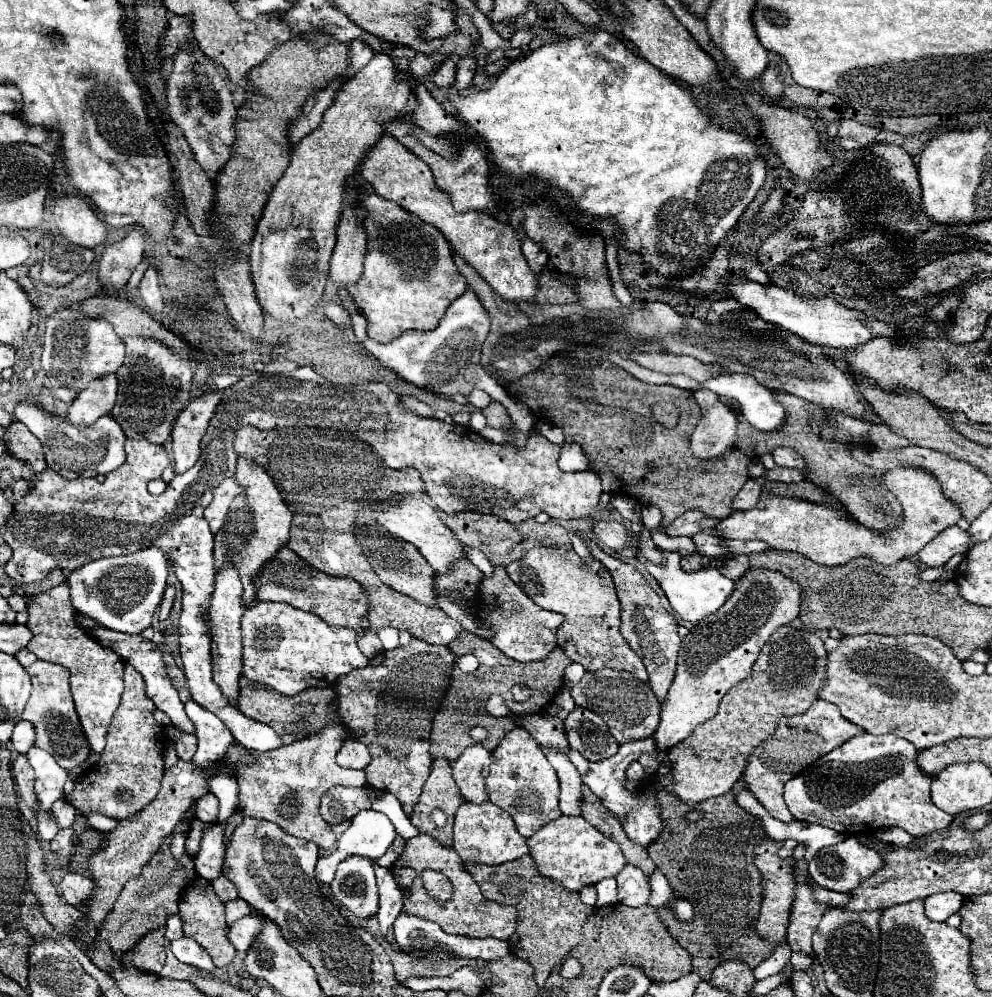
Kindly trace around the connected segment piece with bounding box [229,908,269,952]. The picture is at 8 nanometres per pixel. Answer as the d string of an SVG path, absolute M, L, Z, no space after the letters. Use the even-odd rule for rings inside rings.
M255 908L243 916L241 920L233 922L229 926L229 940L233 942L233 946L241 952L247 952L251 948L251 944L255 942L255 938L263 932L265 924L269 924L269 918L265 918L261 912L257 912Z

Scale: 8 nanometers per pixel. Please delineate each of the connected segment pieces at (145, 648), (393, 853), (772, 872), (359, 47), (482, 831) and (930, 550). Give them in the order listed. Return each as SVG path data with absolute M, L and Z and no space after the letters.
M83 616L83 620L79 620L79 622L85 624L85 628L91 628L91 632L93 632L95 638L99 638L105 646L113 648L125 662L129 662L129 664L143 676L143 680L147 682L147 684L145 684L145 692L147 692L149 698L155 702L155 706L157 706L159 710L163 710L163 712L175 722L175 726L179 726L181 730L193 732L193 724L189 724L189 718L185 716L183 702L181 702L177 690L171 686L171 680L169 680L169 676L167 676L167 666L165 666L165 662L163 662L163 656L161 656L159 648L157 648L151 640L145 640L145 638L141 638L141 636L125 636L125 634L113 632L113 630L109 630L109 628L97 624L97 622L93 622L91 618L85 618L85 616Z
M399 836L399 838L393 842L393 848L389 848L389 852L385 852L385 854L377 860L377 864L379 864L379 866L385 866L385 868L391 868L393 862L397 860L397 856L401 854L401 844L405 844L405 840Z
M763 840L755 848L755 866L761 870L761 876L763 876L763 906L761 906L761 914L759 914L759 920L757 920L757 932L765 940L769 940L773 946L779 944L779 942L785 942L787 926L789 926L789 914L791 914L791 908L793 908L795 890L797 890L793 868L789 866L791 862L781 860L777 856L781 846L783 846L781 842Z
M353 40L351 42L351 64L347 70L347 78L357 74L369 60L375 56L375 50L365 40Z
M463 802L455 814L455 852L461 856L463 862L473 862L473 864L505 864L511 860L517 860L529 852L527 838L523 838L517 828L513 818L495 806L493 802L483 802L483 804L473 804L473 802Z
M949 526L929 544L925 544L925 548L919 552L919 558L927 566L943 566L955 554L967 554L971 546L973 536L969 536L967 530L961 530L959 526Z

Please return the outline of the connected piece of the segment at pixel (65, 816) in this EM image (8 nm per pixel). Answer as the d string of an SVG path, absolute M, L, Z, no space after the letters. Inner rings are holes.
M55 802L51 808L51 818L57 822L59 828L69 828L75 822L77 810L69 802Z

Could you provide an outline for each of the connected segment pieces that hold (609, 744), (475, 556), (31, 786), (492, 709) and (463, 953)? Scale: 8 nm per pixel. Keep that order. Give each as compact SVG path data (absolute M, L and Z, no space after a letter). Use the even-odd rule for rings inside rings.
M581 706L571 710L565 720L565 730L571 748L591 762L611 757L619 750L619 744L611 736L607 724L593 710Z
M467 548L467 558L469 558L485 576L493 576L493 566L491 566L491 562L489 562L477 548Z
M17 754L13 760L13 778L19 786L19 794L21 798L29 804L29 808L37 806L37 794L35 794L35 776L33 776L33 768L27 762L25 754Z
M493 696L487 702L487 712L493 716L511 716L511 712L507 710L507 706L501 702L501 696Z
M399 914L399 918L393 924L395 940L399 948L411 956L413 962L423 964L427 968L435 968L439 964L447 964L451 960L465 960L465 958L481 958L485 962L497 960L509 954L509 946L505 940L499 938L471 938L471 936L459 936L459 934L447 934L443 928L439 928L435 922L427 922L423 918L411 916L411 914Z

